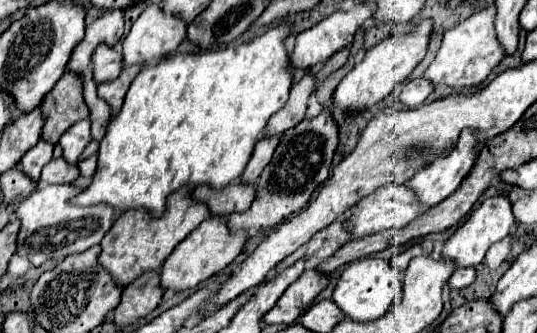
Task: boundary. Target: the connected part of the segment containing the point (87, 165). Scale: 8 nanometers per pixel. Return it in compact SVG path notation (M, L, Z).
M97 154L78 162L77 166L79 168L80 176L92 176L97 168Z

